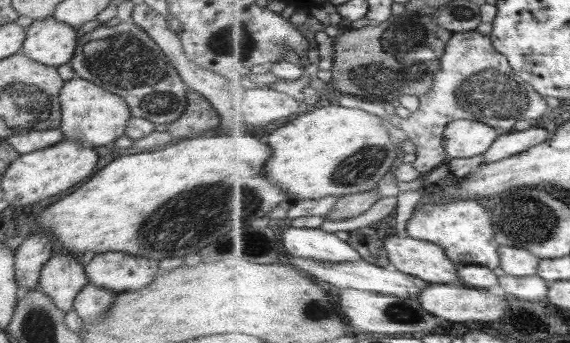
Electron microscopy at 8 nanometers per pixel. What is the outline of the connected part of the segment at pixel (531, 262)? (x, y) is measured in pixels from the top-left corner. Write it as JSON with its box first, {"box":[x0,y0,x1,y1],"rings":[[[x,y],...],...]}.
{"box":[499,245,542,277],"rings":[[[508,245],[501,247],[499,255],[501,256],[501,268],[503,271],[514,277],[530,277],[536,275],[542,260],[534,255],[534,253],[530,253],[528,249],[508,247]]]}

